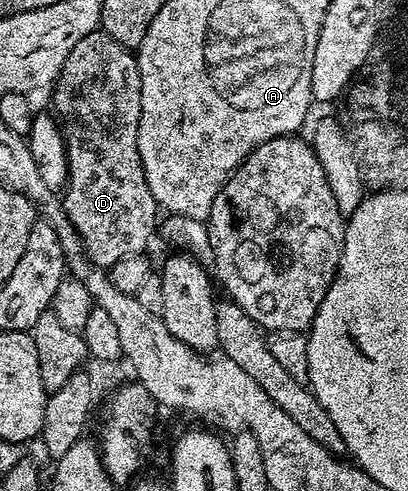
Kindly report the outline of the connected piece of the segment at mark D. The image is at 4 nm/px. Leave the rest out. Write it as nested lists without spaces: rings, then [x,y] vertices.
[[[101,29],[95,30],[73,46],[51,92],[50,110],[57,116],[57,126],[63,133],[67,154],[67,181],[61,191],[62,207],[79,235],[86,262],[99,269],[110,269],[117,261],[142,256],[151,234],[155,235],[157,231],[157,204],[149,189],[149,181],[145,181],[145,169],[141,165],[141,153],[137,145],[141,121],[138,58],[132,48],[113,41],[113,37]]]

